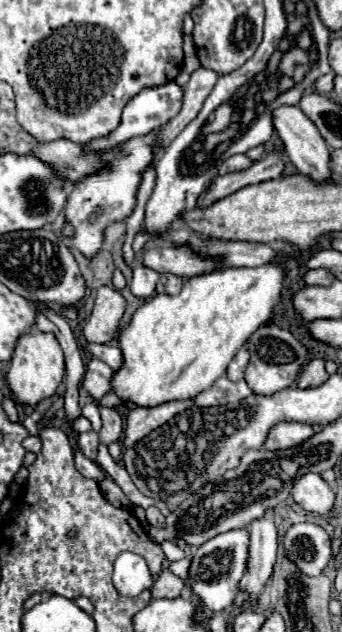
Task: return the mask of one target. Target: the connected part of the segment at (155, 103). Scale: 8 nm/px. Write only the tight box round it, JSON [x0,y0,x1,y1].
[86,81,182,151]

